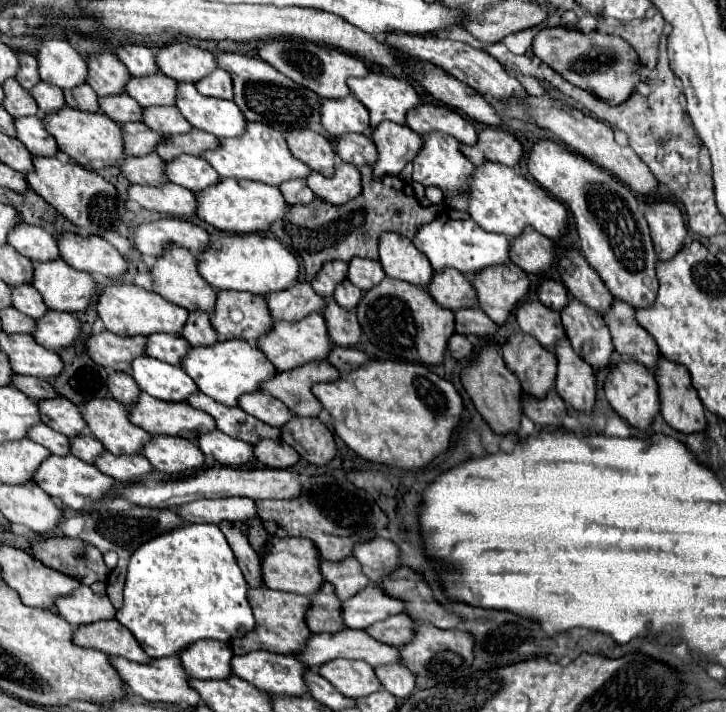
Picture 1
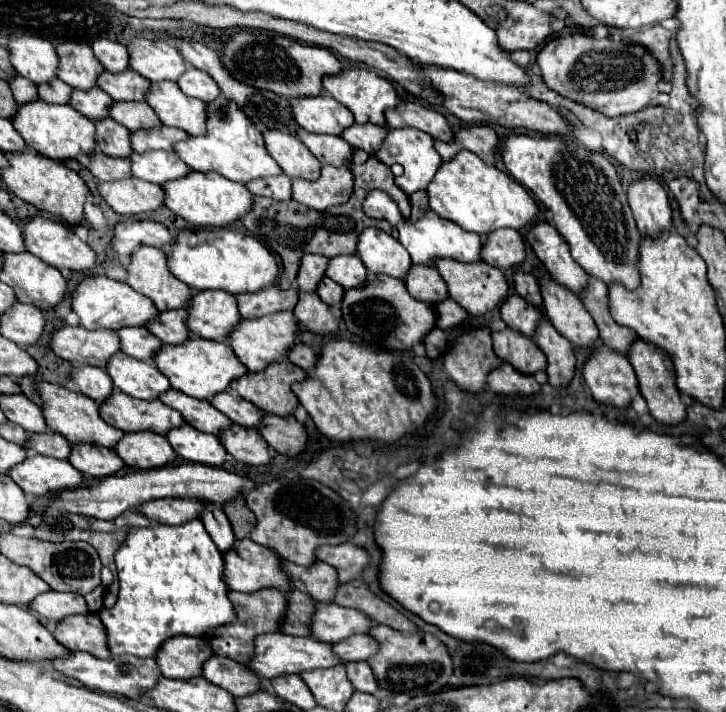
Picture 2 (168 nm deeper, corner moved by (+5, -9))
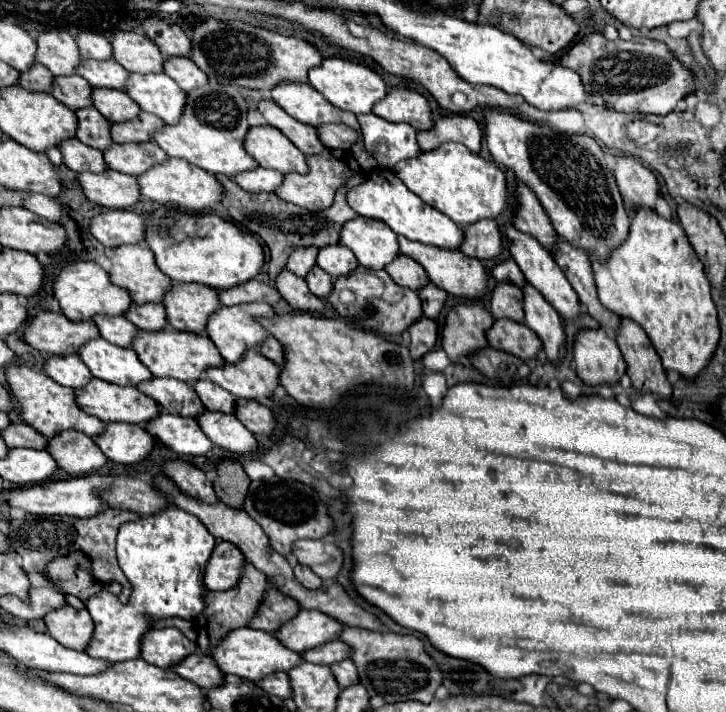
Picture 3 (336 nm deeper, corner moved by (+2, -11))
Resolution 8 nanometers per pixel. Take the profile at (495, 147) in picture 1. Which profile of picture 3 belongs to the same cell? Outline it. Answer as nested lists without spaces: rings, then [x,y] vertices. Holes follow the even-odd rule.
[[[445,116],[435,122],[433,132],[419,132],[417,136],[421,150],[435,150],[447,142],[461,142],[473,154],[479,154],[483,130],[477,120],[469,116]]]

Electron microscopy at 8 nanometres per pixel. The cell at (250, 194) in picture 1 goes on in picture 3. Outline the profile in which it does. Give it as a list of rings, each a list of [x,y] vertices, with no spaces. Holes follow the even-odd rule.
[[[169,158],[165,164],[153,166],[151,172],[145,172],[145,176],[139,176],[137,182],[141,184],[141,196],[157,204],[175,206],[193,214],[211,210],[215,204],[221,204],[225,196],[221,182],[211,172],[205,172],[203,168],[193,168],[193,164],[185,160],[177,160],[177,158]]]

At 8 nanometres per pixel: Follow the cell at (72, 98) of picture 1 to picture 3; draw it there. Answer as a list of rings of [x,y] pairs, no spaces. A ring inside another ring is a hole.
[[[35,64],[29,72],[21,74],[19,84],[29,90],[29,92],[51,92],[53,90],[53,74],[49,72],[49,68]]]

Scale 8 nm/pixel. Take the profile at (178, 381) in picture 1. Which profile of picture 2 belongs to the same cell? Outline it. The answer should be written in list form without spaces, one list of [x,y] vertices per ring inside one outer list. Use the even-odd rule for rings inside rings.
[[[116,352],[114,356],[110,356],[110,360],[106,362],[106,372],[112,378],[114,388],[134,398],[154,400],[170,388],[168,378],[158,372],[152,362],[130,358],[124,352]]]

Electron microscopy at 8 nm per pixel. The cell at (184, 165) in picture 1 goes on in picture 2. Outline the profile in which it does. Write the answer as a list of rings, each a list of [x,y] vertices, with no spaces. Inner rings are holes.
[[[148,150],[146,154],[132,152],[130,154],[132,162],[132,176],[154,182],[154,184],[164,184],[168,180],[182,178],[190,172],[190,168],[174,154],[174,152],[162,152],[162,150]]]

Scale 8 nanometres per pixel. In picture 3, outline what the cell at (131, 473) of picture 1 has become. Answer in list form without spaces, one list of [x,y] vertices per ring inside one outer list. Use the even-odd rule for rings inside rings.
[[[75,430],[61,432],[59,436],[51,438],[47,452],[71,476],[89,474],[107,464],[107,456],[101,452],[101,448],[97,448],[93,438]]]

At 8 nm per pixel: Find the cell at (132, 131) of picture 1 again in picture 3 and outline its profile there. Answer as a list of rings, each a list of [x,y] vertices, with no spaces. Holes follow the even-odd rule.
[[[83,108],[75,112],[79,118],[79,128],[77,128],[77,138],[101,152],[105,152],[113,140],[111,140],[111,122],[97,112],[97,108]]]

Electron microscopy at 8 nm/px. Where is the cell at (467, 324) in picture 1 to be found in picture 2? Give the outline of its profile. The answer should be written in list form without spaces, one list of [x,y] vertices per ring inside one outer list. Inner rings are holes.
[[[446,298],[438,304],[434,304],[434,312],[438,312],[438,318],[436,318],[436,326],[440,330],[448,330],[456,324],[460,324],[462,320],[466,320],[466,312],[452,300],[452,298]]]

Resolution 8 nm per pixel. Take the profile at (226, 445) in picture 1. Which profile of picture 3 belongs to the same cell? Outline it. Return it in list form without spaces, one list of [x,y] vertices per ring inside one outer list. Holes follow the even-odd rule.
[[[161,414],[159,418],[147,422],[145,428],[153,438],[159,438],[165,446],[183,456],[203,456],[213,448],[211,440],[193,418]]]

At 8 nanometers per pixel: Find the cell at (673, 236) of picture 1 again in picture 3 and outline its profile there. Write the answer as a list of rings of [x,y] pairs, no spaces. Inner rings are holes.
[[[619,156],[615,178],[625,200],[625,208],[629,212],[643,206],[655,210],[655,202],[659,198],[659,184],[649,168],[645,168],[639,160],[633,160],[631,156]]]

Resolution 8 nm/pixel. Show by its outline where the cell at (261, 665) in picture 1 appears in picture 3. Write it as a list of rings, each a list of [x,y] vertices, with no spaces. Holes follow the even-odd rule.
[[[195,652],[193,656],[189,656],[189,660],[185,660],[181,668],[175,668],[175,672],[185,676],[185,680],[193,680],[195,684],[201,684],[201,688],[205,690],[219,688],[221,684],[225,684],[223,670],[215,664],[213,658],[201,652]]]

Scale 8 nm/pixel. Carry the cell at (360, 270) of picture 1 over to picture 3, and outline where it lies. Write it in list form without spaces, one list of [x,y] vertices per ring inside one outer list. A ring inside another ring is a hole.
[[[337,244],[337,246],[325,246],[319,250],[317,266],[323,268],[333,278],[339,278],[339,276],[351,274],[359,266],[359,262],[349,248],[345,248],[343,244]]]

